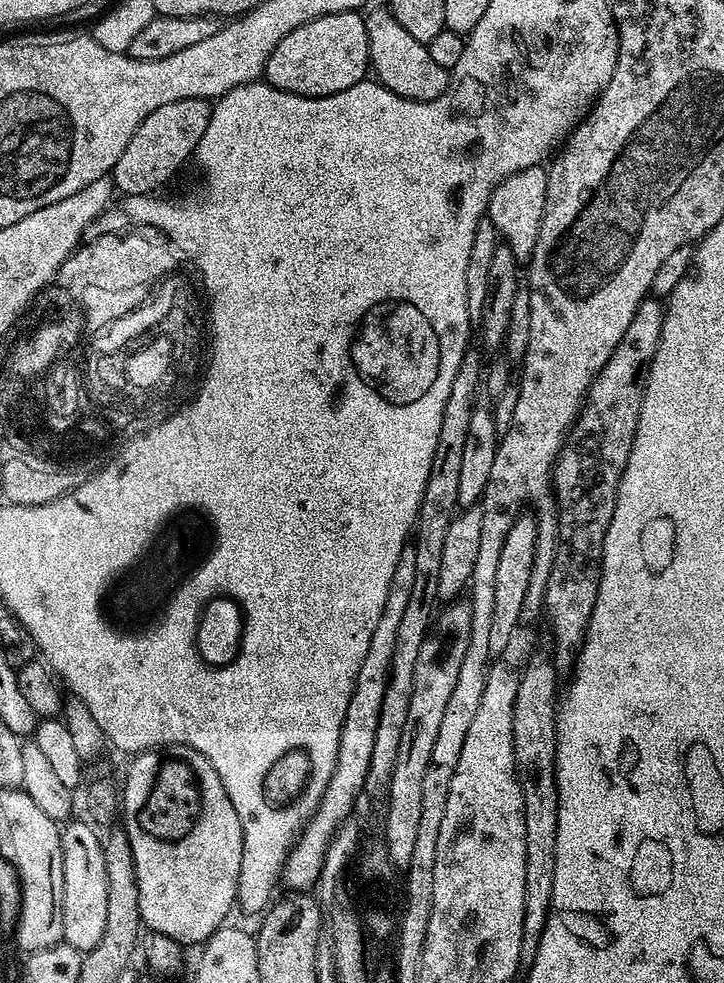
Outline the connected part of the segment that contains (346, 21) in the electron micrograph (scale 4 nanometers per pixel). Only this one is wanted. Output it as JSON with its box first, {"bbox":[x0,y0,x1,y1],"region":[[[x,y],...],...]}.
{"bbox":[263,11,369,96],"region":[[[359,11],[326,14],[298,26],[278,46],[264,67],[263,79],[278,90],[299,96],[329,96],[350,90],[369,75],[368,35],[365,17]]]}

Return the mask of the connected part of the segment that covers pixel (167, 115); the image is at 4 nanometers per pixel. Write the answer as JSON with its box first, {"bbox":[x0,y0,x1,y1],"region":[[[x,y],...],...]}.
{"bbox":[110,98,212,196],"region":[[[182,98],[178,102],[166,102],[166,106],[158,106],[154,114],[146,114],[134,130],[130,142],[126,142],[126,150],[122,150],[122,158],[113,166],[110,177],[115,191],[124,196],[146,196],[155,193],[184,163],[193,159],[198,142],[202,142],[202,134],[206,134],[206,126],[210,126],[212,104],[202,98]]]}

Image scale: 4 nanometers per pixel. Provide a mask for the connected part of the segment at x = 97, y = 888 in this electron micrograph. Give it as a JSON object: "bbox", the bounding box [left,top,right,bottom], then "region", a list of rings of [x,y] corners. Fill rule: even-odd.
{"bbox":[61,819,106,953],"region":[[[73,819],[61,831],[62,848],[62,930],[63,943],[85,953],[94,950],[106,930],[106,858],[101,837],[91,823]],[[73,823],[73,824],[72,824]],[[92,828],[93,829],[92,829]]]}

